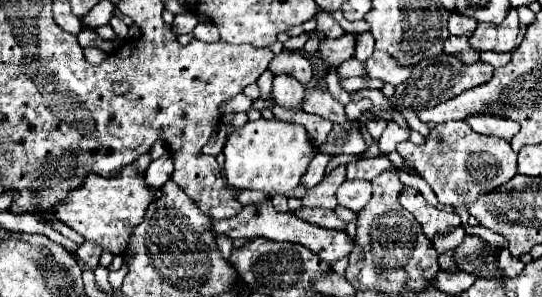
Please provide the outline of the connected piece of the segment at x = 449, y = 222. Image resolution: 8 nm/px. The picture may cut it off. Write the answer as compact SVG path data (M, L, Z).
M411 187L401 189L399 203L403 205L403 209L413 213L413 217L421 223L423 233L429 239L433 239L437 233L451 233L453 229L457 229L461 225L461 217L455 211L445 211L445 209L431 207L423 199L423 195L413 191Z

